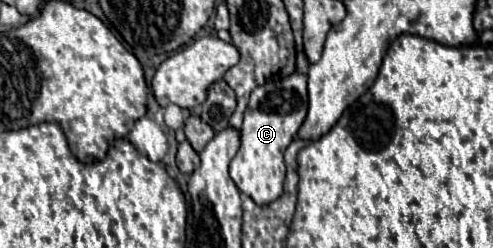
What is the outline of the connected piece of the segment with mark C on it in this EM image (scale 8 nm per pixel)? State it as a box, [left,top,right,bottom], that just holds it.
[230,52,308,204]

